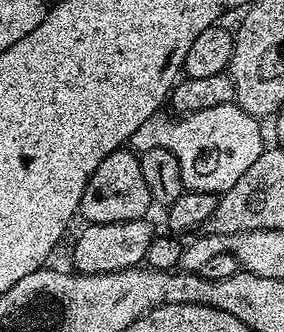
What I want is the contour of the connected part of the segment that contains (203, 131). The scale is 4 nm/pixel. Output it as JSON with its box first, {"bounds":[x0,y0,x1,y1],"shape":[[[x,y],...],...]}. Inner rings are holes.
{"bounds":[129,103,264,192],"shape":[[[237,103],[212,106],[212,110],[196,110],[179,116],[169,115],[148,118],[148,122],[143,122],[136,134],[132,134],[129,147],[138,154],[157,148],[176,154],[182,187],[191,192],[227,192],[236,186],[238,179],[248,171],[248,166],[252,166],[264,150],[262,128],[258,125],[261,123],[239,108]]]}

